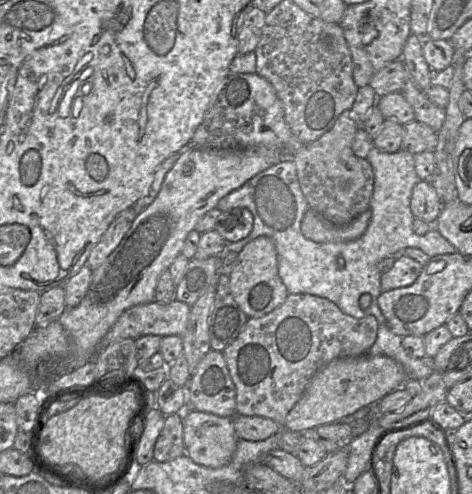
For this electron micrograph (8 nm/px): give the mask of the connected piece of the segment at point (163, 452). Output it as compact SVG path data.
M173 413L165 417L163 429L154 446L153 460L167 462L183 454L185 454L185 446L182 414Z

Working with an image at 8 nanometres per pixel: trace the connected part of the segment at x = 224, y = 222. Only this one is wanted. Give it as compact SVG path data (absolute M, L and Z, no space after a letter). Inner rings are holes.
M234 208L221 213L214 229L227 242L236 242L250 234L253 222L253 215L248 209Z

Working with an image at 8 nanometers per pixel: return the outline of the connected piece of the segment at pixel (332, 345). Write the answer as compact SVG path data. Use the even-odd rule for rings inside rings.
M288 294L286 300L273 311L263 317L248 318L244 327L240 331L236 339L228 345L223 351L223 356L227 363L232 381L236 387L236 414L244 416L261 416L274 420L280 426L284 427L284 423L289 411L301 398L307 384L313 375L324 365L330 361L341 357L355 357L366 354L377 338L378 322L372 315L364 318L355 318L343 313L339 307L331 300L312 294Z

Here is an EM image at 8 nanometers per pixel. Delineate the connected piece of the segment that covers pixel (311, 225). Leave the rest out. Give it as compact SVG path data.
M370 208L356 217L346 226L335 226L324 220L311 209L305 213L301 222L302 234L318 243L347 242L361 237L371 220Z

